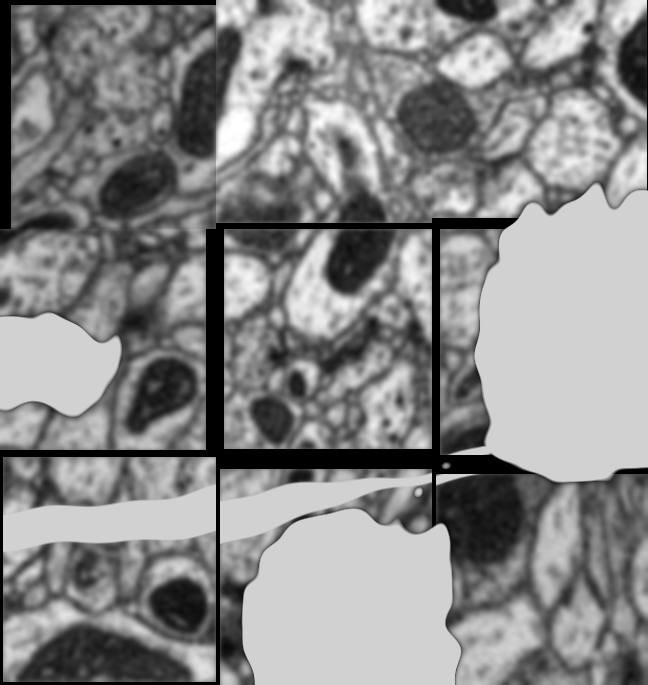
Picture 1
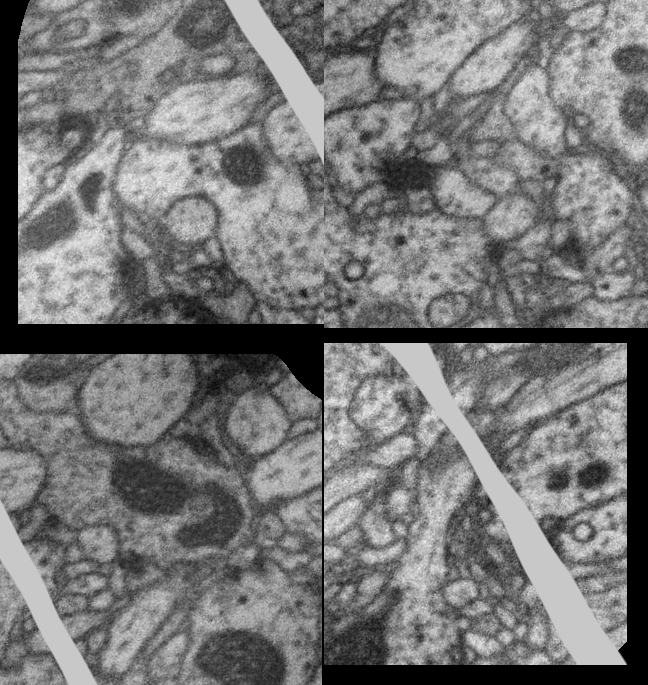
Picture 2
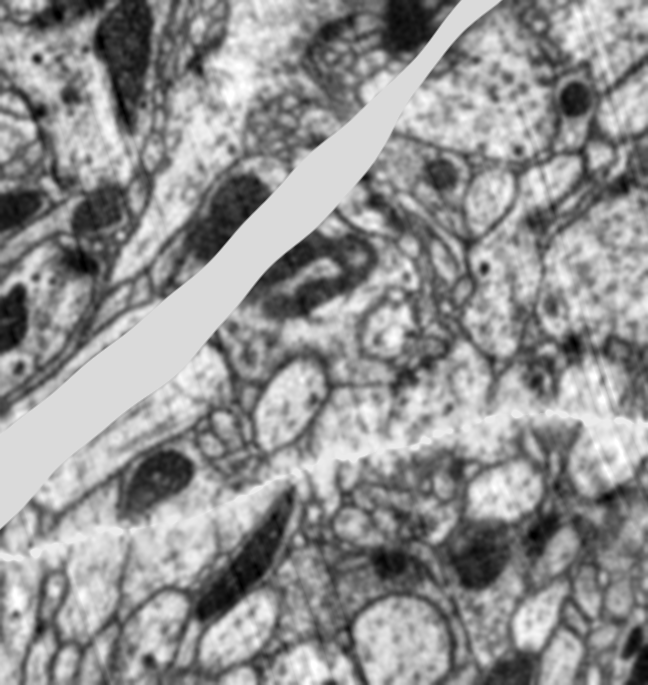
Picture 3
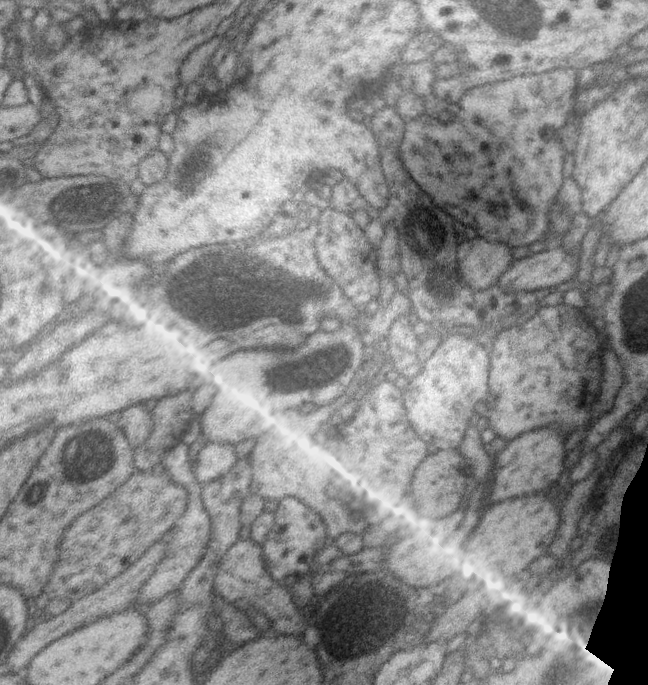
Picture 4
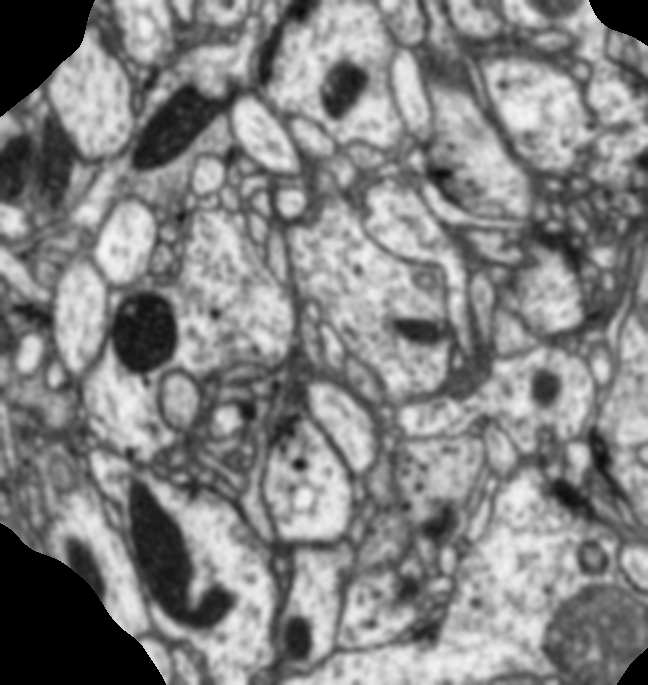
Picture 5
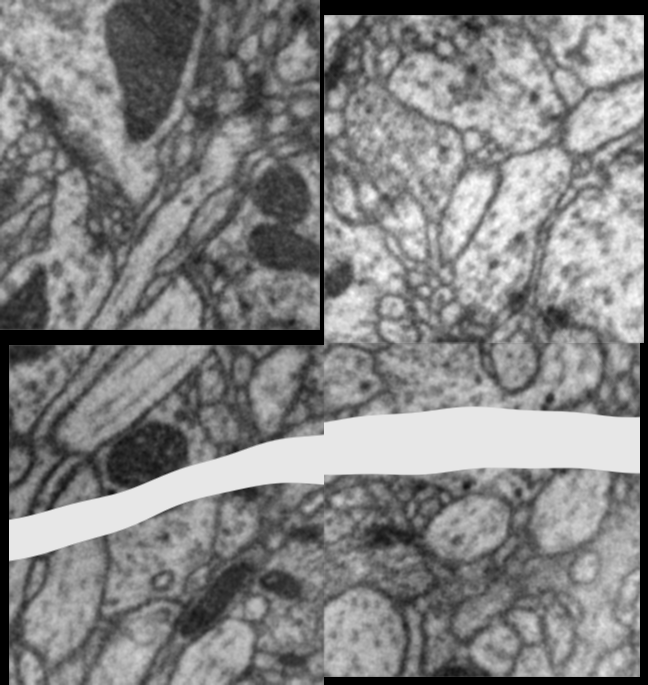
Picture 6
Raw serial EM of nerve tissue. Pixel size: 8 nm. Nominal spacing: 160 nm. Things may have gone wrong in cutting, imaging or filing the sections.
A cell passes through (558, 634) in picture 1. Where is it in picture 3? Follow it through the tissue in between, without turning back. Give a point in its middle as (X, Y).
(561, 661)

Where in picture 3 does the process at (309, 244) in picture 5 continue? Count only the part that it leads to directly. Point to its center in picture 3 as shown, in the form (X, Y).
(295, 275)

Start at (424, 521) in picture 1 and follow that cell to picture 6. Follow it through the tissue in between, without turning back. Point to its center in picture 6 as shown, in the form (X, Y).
(359, 638)

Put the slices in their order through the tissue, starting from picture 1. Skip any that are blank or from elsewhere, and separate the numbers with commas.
1, 4, 3, 6, 2, 5

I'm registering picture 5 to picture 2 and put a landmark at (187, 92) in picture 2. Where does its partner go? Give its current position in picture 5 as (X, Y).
(60, 373)

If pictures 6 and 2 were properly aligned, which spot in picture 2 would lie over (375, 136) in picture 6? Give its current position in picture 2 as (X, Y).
(514, 179)

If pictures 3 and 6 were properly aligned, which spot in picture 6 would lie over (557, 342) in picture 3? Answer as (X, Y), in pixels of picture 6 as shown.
(558, 314)

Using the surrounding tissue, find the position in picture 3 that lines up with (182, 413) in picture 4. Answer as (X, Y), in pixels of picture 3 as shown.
(240, 418)

